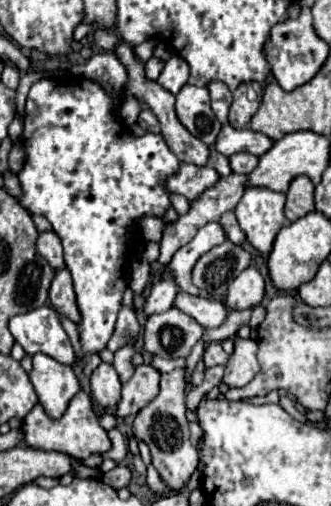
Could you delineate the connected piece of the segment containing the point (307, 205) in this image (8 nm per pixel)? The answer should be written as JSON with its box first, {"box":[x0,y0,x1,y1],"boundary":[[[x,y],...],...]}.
{"box":[285,175,315,221],"boundary":[[[301,175],[291,181],[291,187],[287,191],[287,203],[285,203],[285,215],[289,221],[297,221],[315,209],[313,191],[315,185],[309,181],[309,177]]]}

